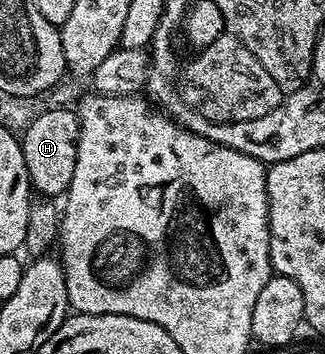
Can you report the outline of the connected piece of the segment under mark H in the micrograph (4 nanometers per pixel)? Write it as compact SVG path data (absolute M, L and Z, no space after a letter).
M71 108L44 110L26 126L21 134L21 145L25 156L25 168L29 172L31 189L36 195L55 200L66 195L73 180L73 168L77 160L77 136L79 120Z

